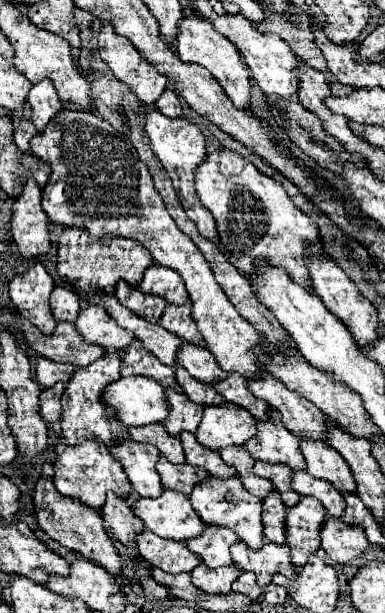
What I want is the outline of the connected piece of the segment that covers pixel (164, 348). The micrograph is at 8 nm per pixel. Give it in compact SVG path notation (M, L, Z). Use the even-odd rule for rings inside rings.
M99 295L99 297L109 315L113 315L121 327L131 331L149 353L153 353L161 363L169 367L177 365L177 351L181 349L181 339L177 335L161 329L159 325L147 323L139 315L133 315L133 311L121 307L113 295Z

